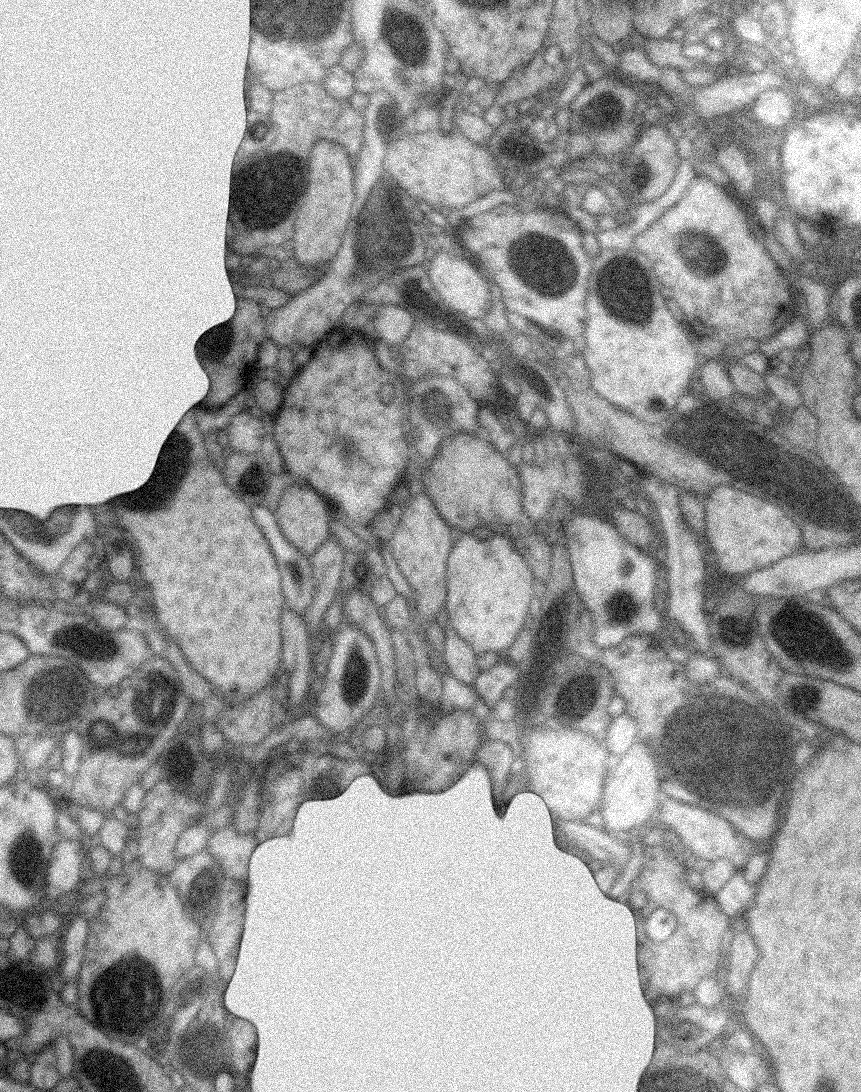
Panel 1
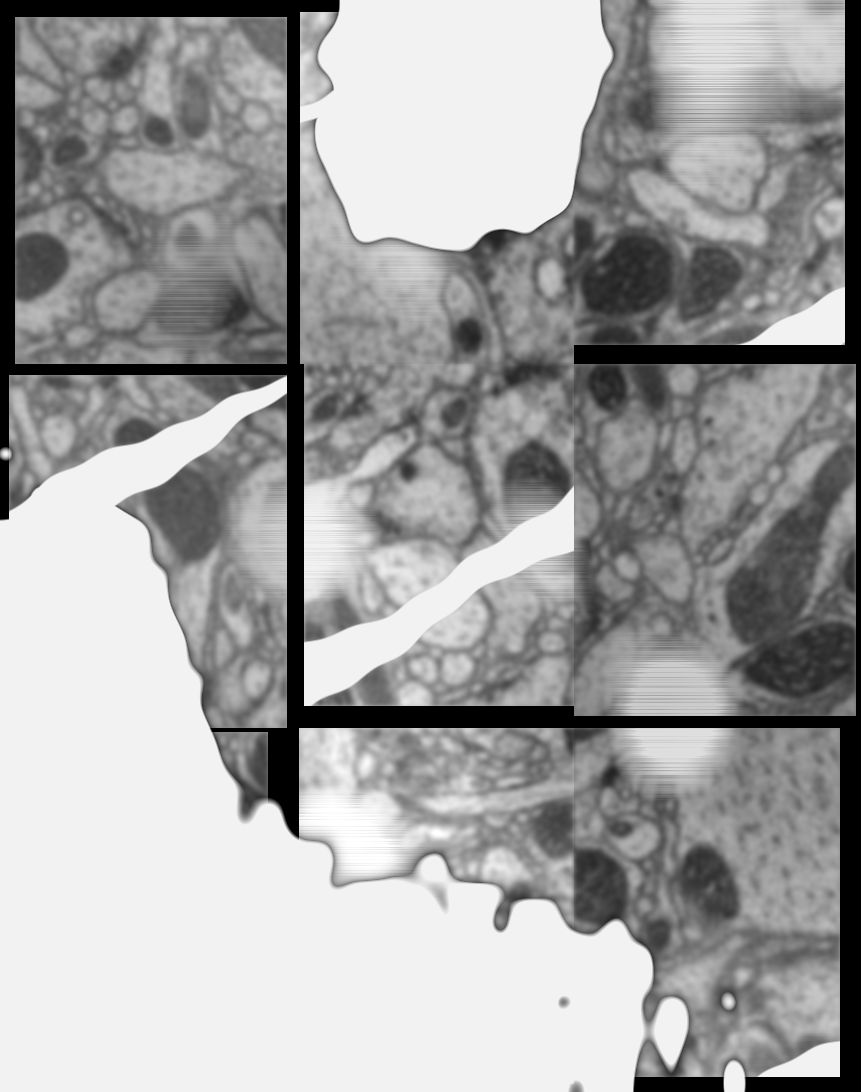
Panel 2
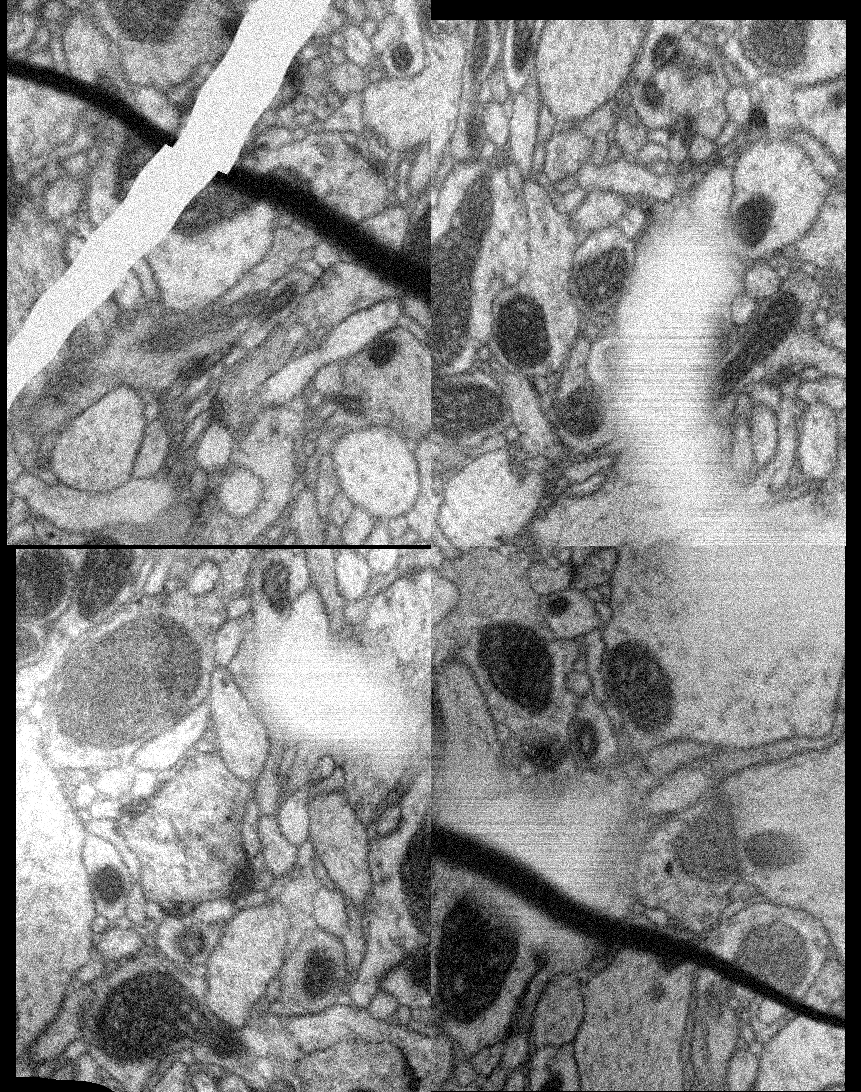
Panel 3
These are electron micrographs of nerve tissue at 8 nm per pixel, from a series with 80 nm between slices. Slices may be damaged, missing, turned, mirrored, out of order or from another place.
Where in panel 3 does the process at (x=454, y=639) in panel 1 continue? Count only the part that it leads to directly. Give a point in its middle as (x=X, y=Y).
(x=383, y=557)

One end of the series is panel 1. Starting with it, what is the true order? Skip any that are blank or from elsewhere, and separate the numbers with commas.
1, 2, 3

